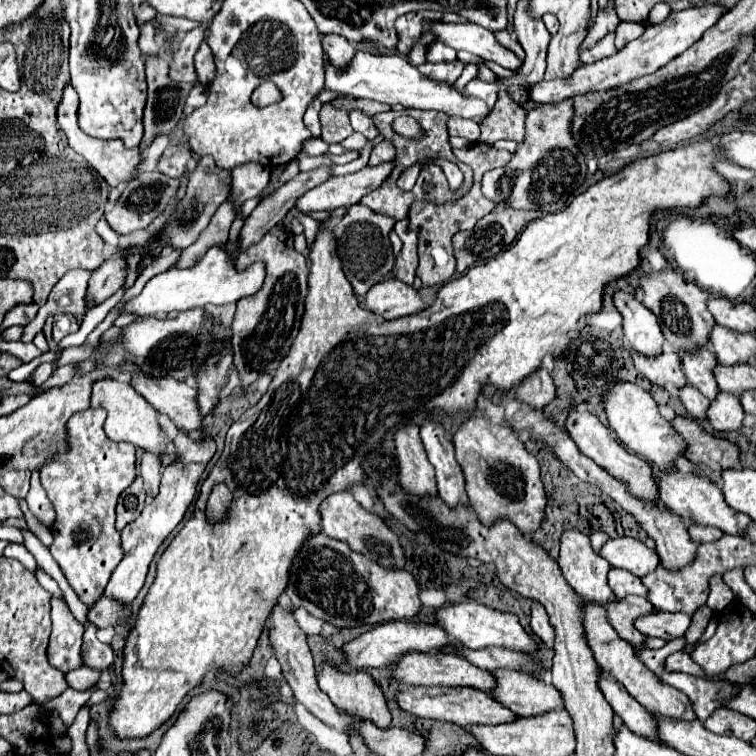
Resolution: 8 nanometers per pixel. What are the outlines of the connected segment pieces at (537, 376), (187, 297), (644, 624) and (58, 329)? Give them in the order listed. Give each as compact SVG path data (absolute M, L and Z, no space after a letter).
M539 367L529 377L525 377L517 385L515 397L519 401L525 401L525 403L533 405L535 409L543 409L555 397L555 385L553 385L553 379L551 379L549 371L545 367Z
M211 247L197 265L189 269L169 269L149 279L141 295L125 305L125 311L137 313L137 317L143 319L143 317L165 317L171 311L179 313L179 311L203 307L203 305L237 303L239 299L257 293L263 287L263 281L265 281L263 261L255 261L241 271L235 267L235 261L231 261L223 249Z
M657 611L635 619L635 629L647 637L661 637L665 641L671 641L675 637L683 637L691 623L691 617L685 613L667 613Z
M55 315L55 323L53 323L53 341L59 343L63 337L67 337L69 333L75 333L77 329L79 329L79 323L75 321L73 315Z

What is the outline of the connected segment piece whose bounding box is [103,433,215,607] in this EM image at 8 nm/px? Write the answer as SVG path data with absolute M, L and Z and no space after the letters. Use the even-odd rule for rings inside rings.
M179 433L175 437L175 449L179 453L179 461L169 465L163 471L159 495L153 497L153 501L145 507L145 511L121 531L123 559L117 565L117 569L113 571L113 577L109 579L103 595L109 597L109 599L119 601L123 607L129 607L131 601L137 597L137 593L141 591L141 587L145 583L145 575L147 575L149 563L153 561L153 555L157 553L163 539L177 527L177 523L183 519L187 507L191 505L191 501L195 497L199 475L203 473L205 465L209 463L209 459L215 453L215 443L211 439L193 441L193 437L189 437L187 433Z

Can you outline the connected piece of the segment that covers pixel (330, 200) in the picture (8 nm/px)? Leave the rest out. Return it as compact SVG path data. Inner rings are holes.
M393 161L381 165L365 165L361 171L353 175L331 177L323 185L317 185L301 201L297 201L297 209L303 213L307 211L333 211L337 207L351 207L361 201L367 193L377 189L389 173L395 169Z

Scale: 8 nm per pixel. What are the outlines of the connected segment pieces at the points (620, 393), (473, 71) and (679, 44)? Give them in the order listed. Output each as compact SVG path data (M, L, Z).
M615 381L613 387L605 391L603 409L607 415L609 427L615 431L617 439L625 445L625 449L645 457L647 461L653 463L653 467L671 469L673 463L677 461L677 457L683 455L685 441L671 427L671 423L659 415L655 401L651 399L651 395L645 389L629 383L629 381Z
M471 63L471 65L467 65L467 67L465 67L465 71L463 71L463 75L455 81L457 89L463 89L469 81L473 81L473 79L477 77L477 73L479 73L479 65L473 65L473 63Z
M717 3L671 13L663 23L649 25L639 39L631 41L625 49L617 51L615 55L605 57L605 59L591 63L591 65L581 65L577 69L577 73L573 73L571 79L553 79L553 81L541 81L537 85L531 85L527 89L527 95L531 101L537 101L537 103L557 103L557 101L577 97L577 95L583 95L589 91L613 89L613 87L619 87L619 85L629 83L633 79L639 79L643 75L651 75L657 69L661 69L663 65L667 65L671 59L681 55L685 49L689 49L693 43L697 43L703 37L703 33L719 21L719 17L723 13L727 13L727 7L717 5Z

